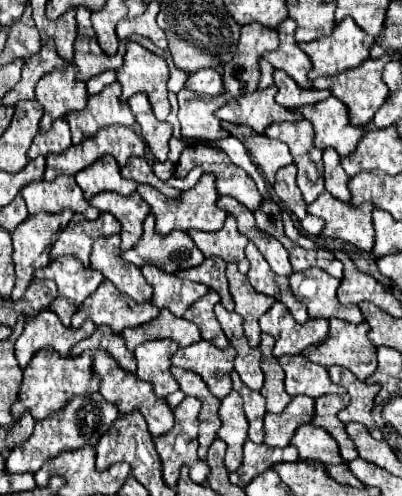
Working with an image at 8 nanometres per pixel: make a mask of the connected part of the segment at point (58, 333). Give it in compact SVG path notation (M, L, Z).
M42 311L38 317L28 319L24 333L16 341L16 359L20 369L28 365L32 355L40 349L54 349L60 355L68 355L70 349L80 341L92 335L94 323L86 321L78 331L64 327L52 311Z

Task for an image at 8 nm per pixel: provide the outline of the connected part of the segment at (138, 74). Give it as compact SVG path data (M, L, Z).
M130 41L126 45L124 65L116 71L116 75L122 85L120 99L126 101L134 93L146 93L148 101L152 103L156 119L166 121L170 113L168 89L166 89L168 65L162 57Z

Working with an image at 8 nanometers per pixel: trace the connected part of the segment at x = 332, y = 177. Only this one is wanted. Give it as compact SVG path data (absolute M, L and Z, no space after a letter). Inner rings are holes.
M330 147L324 149L324 183L326 183L326 191L340 201L350 201L350 191L346 187L348 183L348 175L344 173L342 165L340 165L340 157L336 151L332 151Z

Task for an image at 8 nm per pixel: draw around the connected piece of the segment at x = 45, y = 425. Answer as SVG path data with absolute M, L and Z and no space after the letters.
M100 393L78 395L60 413L36 423L32 437L8 453L6 471L8 473L36 473L46 461L62 453L64 449L80 449L86 445L96 447L100 437L110 429L110 425L116 419L118 419L118 409L112 403L106 403L106 399Z

